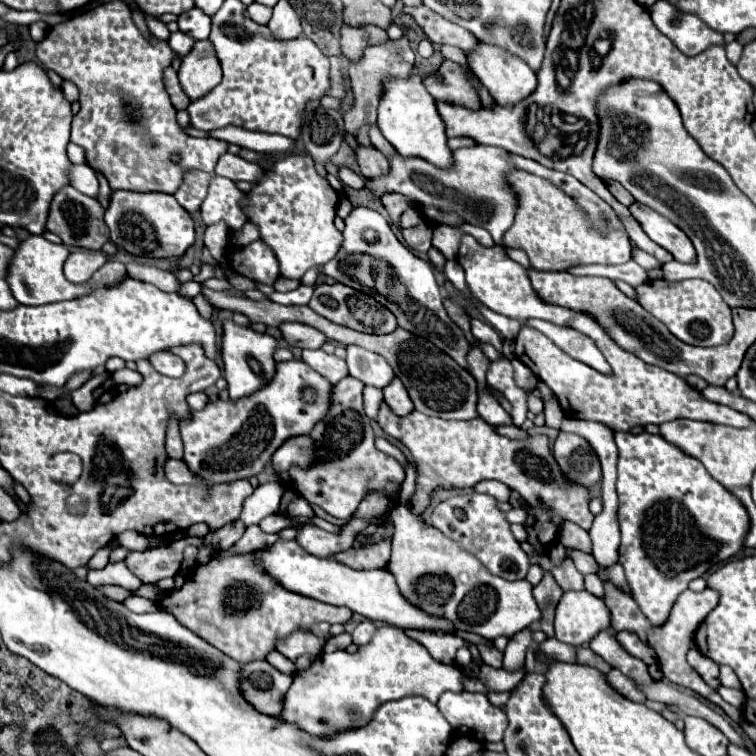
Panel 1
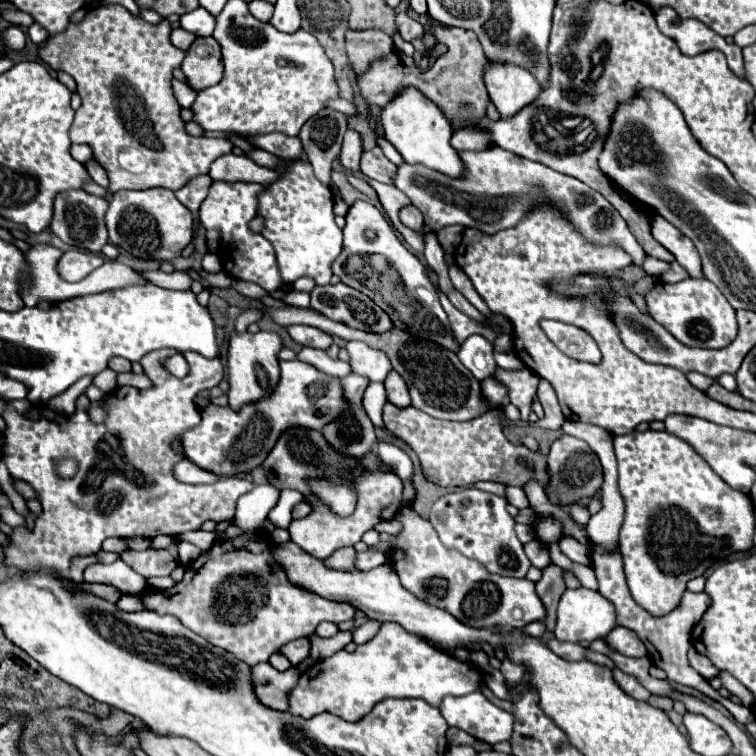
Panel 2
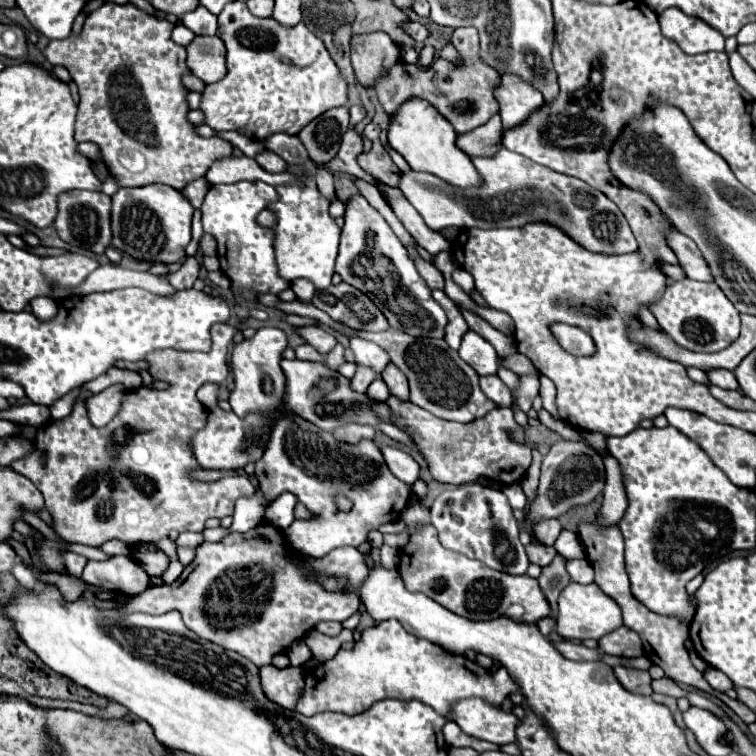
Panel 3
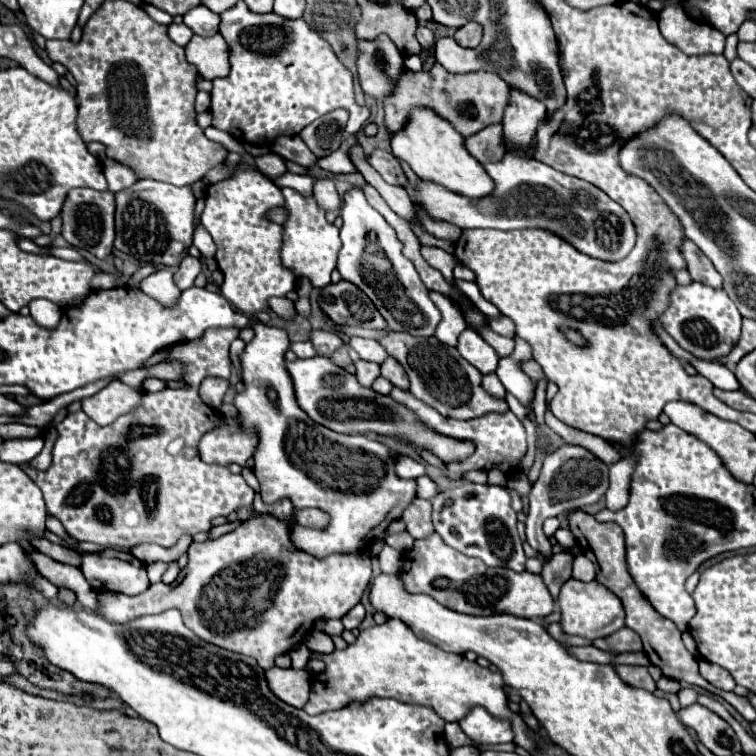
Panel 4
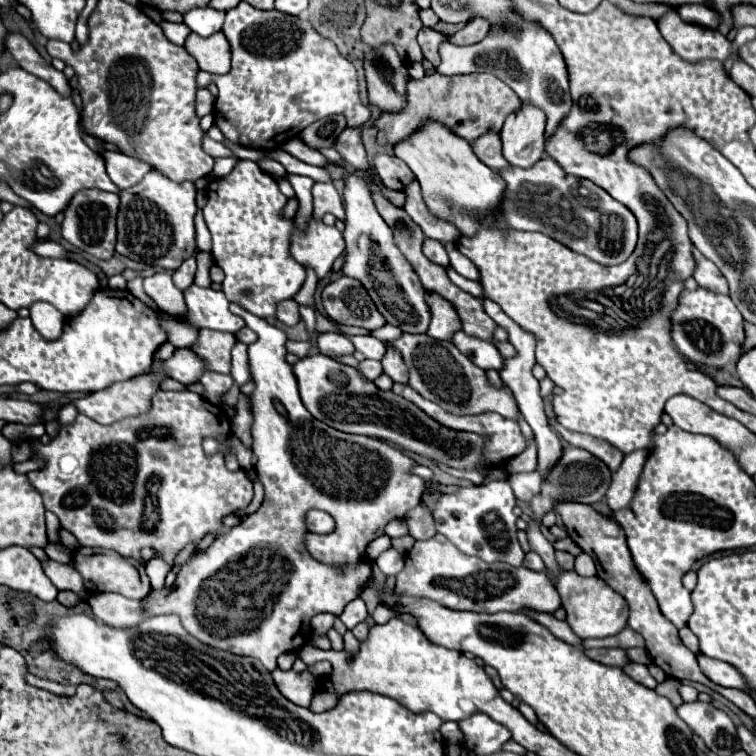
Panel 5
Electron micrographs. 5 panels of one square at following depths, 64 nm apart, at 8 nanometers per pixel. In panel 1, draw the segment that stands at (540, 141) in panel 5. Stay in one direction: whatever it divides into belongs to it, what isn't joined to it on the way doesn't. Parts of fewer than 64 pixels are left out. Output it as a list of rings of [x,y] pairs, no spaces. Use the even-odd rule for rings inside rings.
[[[478,42],[478,46],[472,48],[472,52],[466,52],[466,58],[468,58],[470,70],[480,78],[480,82],[488,88],[490,96],[498,104],[516,104],[524,100],[526,96],[530,96],[536,88],[536,74],[532,72],[532,68],[528,68],[528,64],[520,60],[520,56],[512,56],[512,52],[504,48],[496,48],[494,44]]]

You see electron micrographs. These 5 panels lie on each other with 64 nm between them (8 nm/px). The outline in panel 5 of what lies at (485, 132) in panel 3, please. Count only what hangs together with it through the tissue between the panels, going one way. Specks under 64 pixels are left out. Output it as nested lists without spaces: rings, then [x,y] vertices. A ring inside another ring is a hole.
[[[488,132],[482,138],[476,138],[476,142],[472,142],[472,150],[476,152],[476,156],[490,168],[498,170],[498,168],[506,168],[510,166],[506,162],[506,158],[502,156],[502,142],[500,136],[496,132]]]

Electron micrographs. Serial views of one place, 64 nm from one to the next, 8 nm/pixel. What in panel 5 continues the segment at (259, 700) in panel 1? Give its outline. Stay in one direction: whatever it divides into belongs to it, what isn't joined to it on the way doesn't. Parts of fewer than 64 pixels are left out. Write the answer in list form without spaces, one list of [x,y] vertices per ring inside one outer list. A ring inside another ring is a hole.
[[[272,670],[272,680],[276,688],[280,688],[280,694],[288,700],[292,700],[298,706],[310,706],[310,700],[316,692],[316,678],[304,670],[304,672],[294,672],[294,670]]]

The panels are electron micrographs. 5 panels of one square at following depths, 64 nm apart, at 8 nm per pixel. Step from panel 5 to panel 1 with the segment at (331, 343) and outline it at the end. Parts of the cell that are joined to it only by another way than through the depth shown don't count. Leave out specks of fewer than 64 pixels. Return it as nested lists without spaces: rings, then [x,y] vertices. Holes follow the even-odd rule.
[[[284,322],[278,328],[290,346],[298,346],[302,350],[304,348],[320,348],[326,342],[326,336],[320,330],[300,324],[300,322]]]

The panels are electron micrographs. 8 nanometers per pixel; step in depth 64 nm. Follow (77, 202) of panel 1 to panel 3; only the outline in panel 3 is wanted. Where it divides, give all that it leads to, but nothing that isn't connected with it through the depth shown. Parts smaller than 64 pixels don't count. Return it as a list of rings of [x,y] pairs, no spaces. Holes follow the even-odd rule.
[[[70,190],[58,196],[58,216],[54,220],[58,236],[72,246],[92,250],[94,254],[104,254],[110,246],[110,196],[90,190]]]

